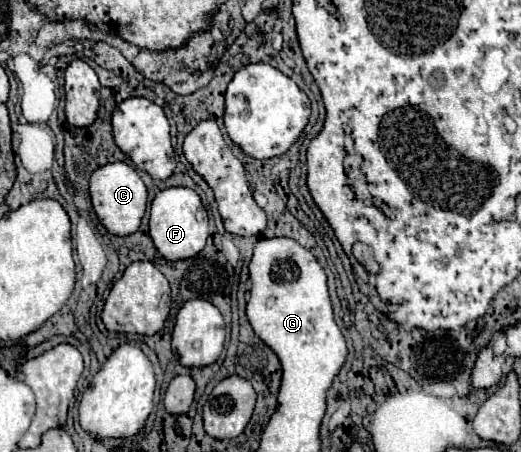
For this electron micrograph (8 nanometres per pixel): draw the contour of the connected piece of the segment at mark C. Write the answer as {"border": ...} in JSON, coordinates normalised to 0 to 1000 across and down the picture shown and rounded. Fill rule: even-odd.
{"border":[[[223,356],[188,369],[173,392],[173,436],[184,480],[215,520],[253,520],[269,507],[284,449],[284,423],[257,365],[242,356]]]}

